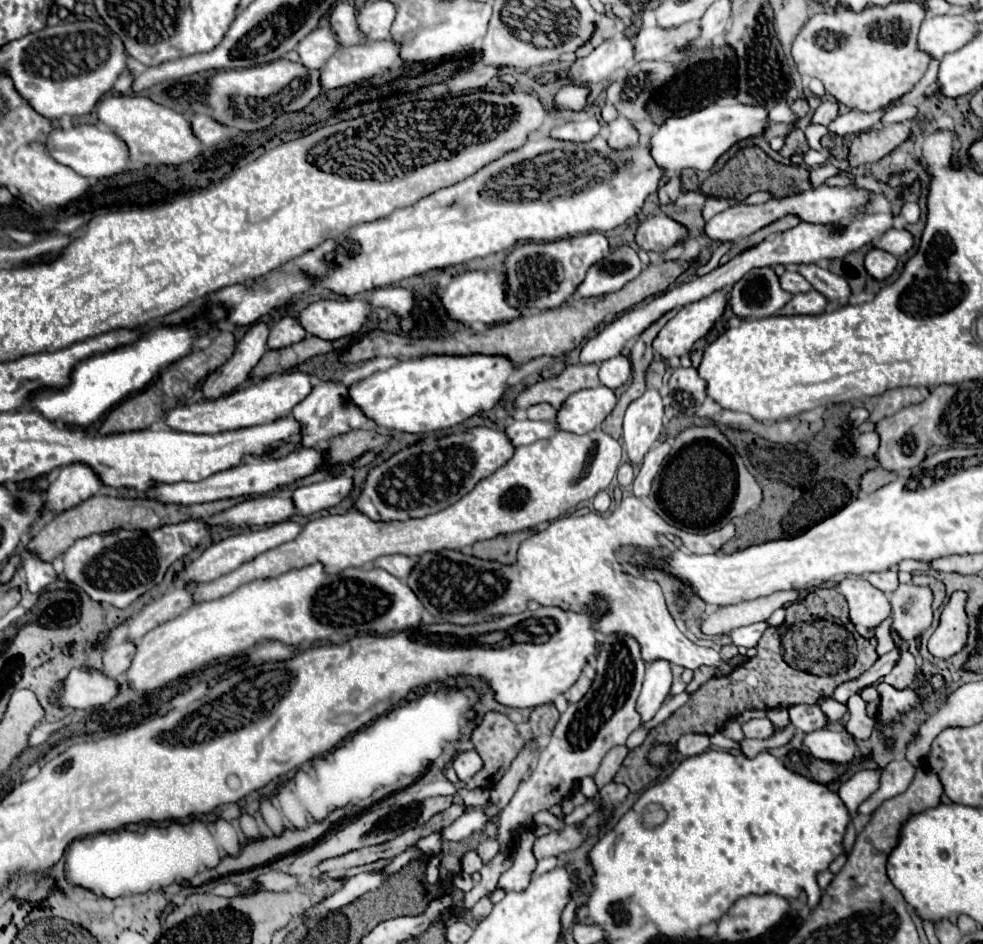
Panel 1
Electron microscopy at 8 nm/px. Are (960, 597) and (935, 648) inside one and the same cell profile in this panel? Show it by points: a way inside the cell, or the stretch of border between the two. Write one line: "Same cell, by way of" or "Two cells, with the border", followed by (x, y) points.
Same cell, by way of (948, 625)

